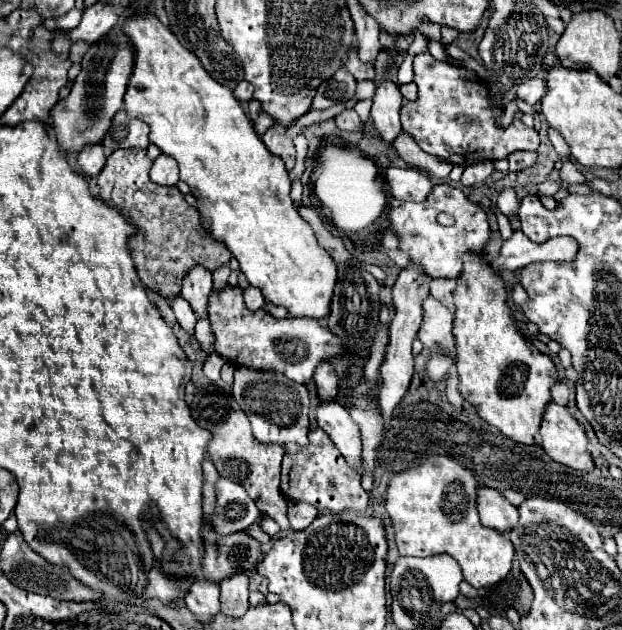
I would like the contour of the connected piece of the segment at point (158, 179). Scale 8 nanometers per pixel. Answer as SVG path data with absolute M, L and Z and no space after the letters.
M159 155L155 161L153 161L153 167L149 171L149 179L157 185L177 185L179 181L179 165L173 157L169 155Z

